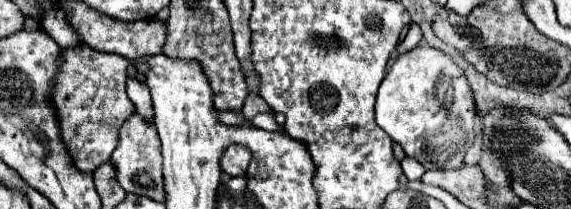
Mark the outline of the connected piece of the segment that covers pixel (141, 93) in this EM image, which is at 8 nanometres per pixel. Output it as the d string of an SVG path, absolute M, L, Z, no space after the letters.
M128 77L126 91L128 91L128 97L132 99L132 103L136 105L136 111L144 117L150 117L152 115L152 101L150 101L150 91L148 91L146 83L138 81L134 77Z

